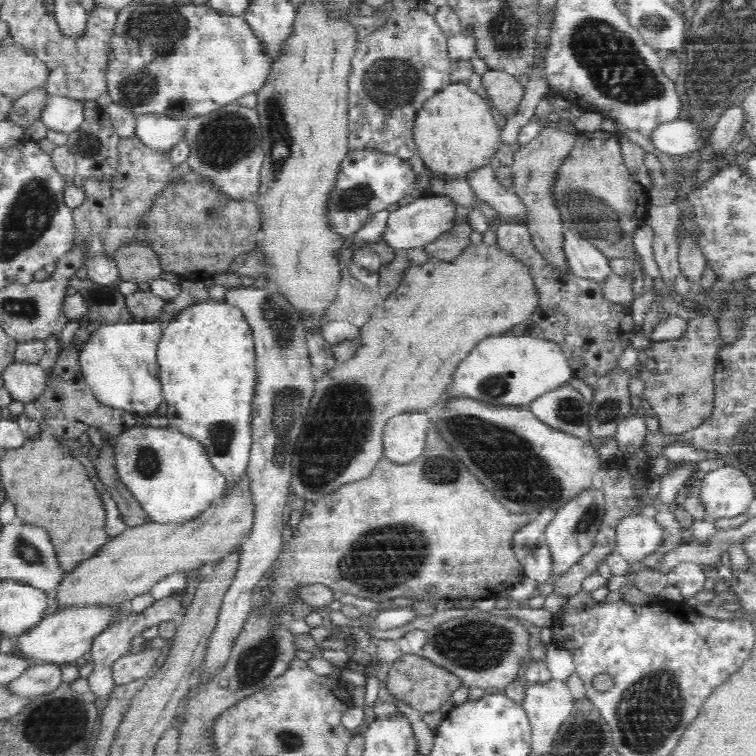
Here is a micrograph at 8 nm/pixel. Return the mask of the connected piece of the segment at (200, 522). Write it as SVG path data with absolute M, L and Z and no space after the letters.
M249 467L224 488L224 492L212 500L212 504L202 510L200 514L192 516L190 520L176 520L176 522L154 522L127 527L125 531L112 538L92 558L84 560L71 574L65 576L61 585L53 592L53 597L58 602L58 607L72 606L72 604L106 604L106 602L131 601L135 596L150 592L151 588L162 578L180 573L186 574L192 570L200 569L208 564L209 567L219 560L225 559L233 552L239 552L243 542L252 530L255 516L256 503L251 487Z

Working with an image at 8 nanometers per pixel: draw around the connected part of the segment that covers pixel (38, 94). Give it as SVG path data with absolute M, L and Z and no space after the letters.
M34 90L12 100L5 120L28 130L31 124L34 124L40 118L45 94L46 90Z

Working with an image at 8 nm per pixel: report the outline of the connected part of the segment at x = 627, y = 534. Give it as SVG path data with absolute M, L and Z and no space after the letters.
M638 515L625 518L617 526L617 552L631 564L654 554L667 532L654 517Z

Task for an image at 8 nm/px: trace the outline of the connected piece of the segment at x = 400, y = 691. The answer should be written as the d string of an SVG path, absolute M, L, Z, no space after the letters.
M403 652L389 666L386 685L389 692L423 714L438 710L446 701L452 700L452 692L463 686L463 680L456 674L442 668L427 656L422 656L420 652Z

